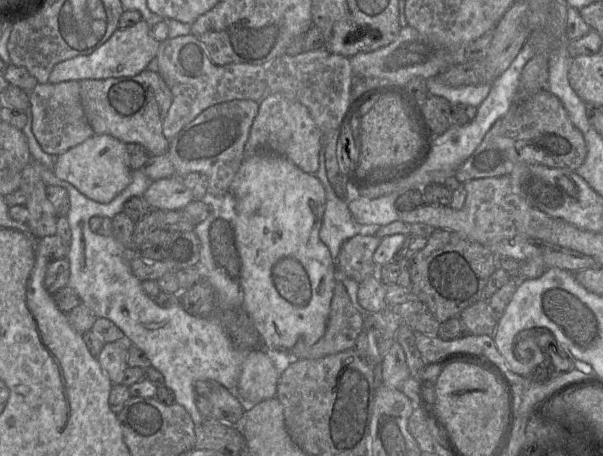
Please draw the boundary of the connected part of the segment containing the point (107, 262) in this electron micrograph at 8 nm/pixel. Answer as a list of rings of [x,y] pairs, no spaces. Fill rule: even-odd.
[[[33,160],[31,163],[33,163],[36,172],[45,185],[60,186],[68,192],[70,207],[66,217],[71,229],[71,240],[66,255],[70,264],[70,277],[67,286],[77,292],[81,302],[91,309],[97,318],[103,317],[111,320],[122,330],[125,334],[125,340],[129,344],[138,347],[146,354],[151,362],[151,366],[163,374],[165,385],[175,394],[176,403],[182,405],[187,410],[195,425],[199,425],[204,419],[195,404],[195,381],[199,379],[213,379],[237,398],[238,394],[236,391],[238,391],[237,386],[242,364],[252,350],[238,350],[217,319],[193,316],[187,313],[180,303],[169,308],[160,307],[153,298],[144,292],[141,285],[142,281],[133,274],[129,264],[131,253],[123,248],[113,235],[103,236],[90,230],[89,221],[92,217],[98,216],[112,219],[123,211],[124,204],[128,199],[134,196],[142,196],[152,180],[140,169],[132,170],[130,184],[110,202],[100,203],[84,196],[69,182],[59,179],[50,168]]]

